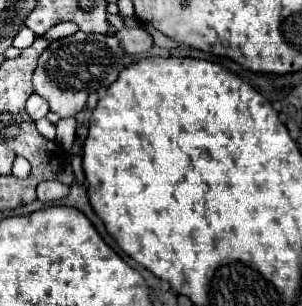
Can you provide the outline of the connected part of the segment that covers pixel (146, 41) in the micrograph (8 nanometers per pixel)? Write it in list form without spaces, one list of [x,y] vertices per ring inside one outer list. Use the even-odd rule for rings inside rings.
[[[143,26],[123,28],[121,32],[117,32],[117,38],[119,38],[121,46],[125,48],[125,52],[133,54],[133,56],[143,56],[145,52],[149,52],[153,48],[153,38]]]

